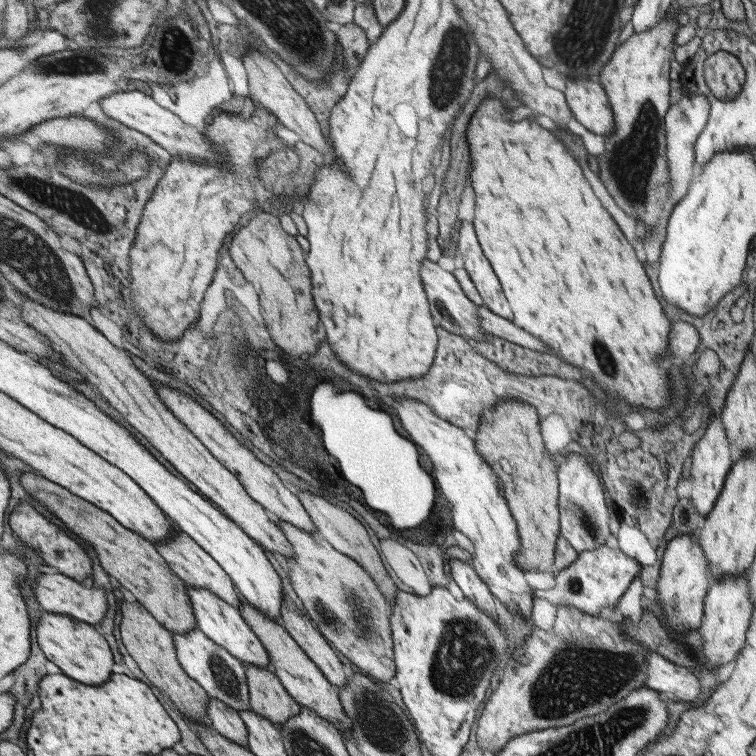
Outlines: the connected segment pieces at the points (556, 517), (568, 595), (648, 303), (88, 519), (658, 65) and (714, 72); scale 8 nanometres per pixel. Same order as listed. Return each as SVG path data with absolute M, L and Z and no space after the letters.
M507 399L494 408L491 420L482 420L472 438L478 452L494 468L506 488L506 504L517 522L521 548L515 556L519 569L544 572L553 567L555 542L561 534L558 463L547 453L541 434L537 412L533 405Z
M606 544L595 550L579 552L571 565L557 571L553 588L534 590L531 597L545 599L556 607L572 606L583 613L595 616L599 608L613 607L625 594L627 587L638 577L639 572L640 565L637 561L621 552L619 548Z
M485 98L477 106L477 110L473 112L465 136L467 136L469 156L471 156L469 180L471 180L471 190L475 194L475 216L473 216L475 234L477 234L479 246L481 246L483 254L487 256L495 276L499 276L499 284L503 288L503 294L507 296L508 304L511 304L511 312L515 312L511 322L515 326L521 326L525 332L537 336L555 356L560 358L561 362L587 368L593 374L596 384L605 392L611 392L611 394L617 392L617 396L625 398L625 402L629 402L629 404L643 404L643 407L649 408L649 410L659 410L659 404L665 404L665 396L669 394L669 390L665 390L669 384L667 384L667 376L655 376L655 374L663 374L663 370L657 366L655 356L667 354L669 322L663 316L663 310L661 310L655 294L651 292L651 284L641 268L641 262L635 258L633 248L627 244L621 230L613 222L613 218L607 214L607 210L601 206L601 202L593 196L591 186L587 184L577 162L571 156L567 156L569 154L567 148L551 132L541 128L535 120L519 120L518 122L505 120L503 118L505 112L507 112L507 108L497 98Z
M27 471L20 481L33 498L98 552L105 571L144 604L161 624L179 634L187 634L197 628L198 620L189 589L155 544L120 524L109 512L38 472Z
M664 16L663 20L645 32L635 33L620 44L611 60L602 68L598 83L606 91L613 110L615 128L609 136L605 136L605 154L597 156L599 178L615 204L631 218L641 220L647 228L653 228L660 217L664 217L662 208L668 206L670 191L669 165L666 158L666 128L664 114L669 108L669 62L673 36L679 25L676 21Z
M718 51L702 64L704 84L719 100L731 100L738 96L746 83L742 63L731 53Z

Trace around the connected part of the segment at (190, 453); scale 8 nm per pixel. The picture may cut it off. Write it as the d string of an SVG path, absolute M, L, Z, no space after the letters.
M24 294L23 316L33 328L43 333L52 347L63 354L71 368L85 375L86 381L95 387L128 424L140 432L160 454L187 480L199 487L203 496L217 505L223 514L237 525L247 537L255 540L269 552L278 552L287 558L294 556L294 549L286 540L281 528L266 510L254 501L242 487L238 477L227 469L214 455L209 454L198 436L171 412L157 389L147 376L133 364L131 356L111 344L95 326L75 314L57 312L47 305L33 301Z

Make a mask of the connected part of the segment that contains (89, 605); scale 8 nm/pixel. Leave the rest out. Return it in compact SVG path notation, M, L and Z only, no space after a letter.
M41 574L35 588L37 600L47 606L49 612L75 616L97 624L109 610L109 600L101 588L85 588L81 582L59 574Z

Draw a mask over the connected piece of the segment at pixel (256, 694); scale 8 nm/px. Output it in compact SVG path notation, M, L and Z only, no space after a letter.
M246 664L247 688L250 688L249 710L266 717L273 724L285 723L298 714L301 705L283 688L270 667Z

